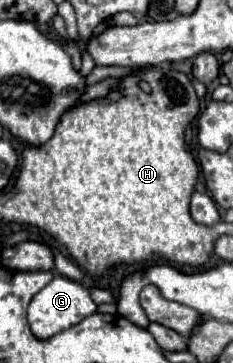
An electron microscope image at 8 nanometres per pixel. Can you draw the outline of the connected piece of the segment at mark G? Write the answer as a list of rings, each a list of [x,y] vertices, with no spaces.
[[[57,274],[43,290],[39,290],[33,296],[33,300],[31,300],[29,308],[27,308],[27,322],[29,322],[29,328],[31,328],[35,338],[47,340],[47,338],[59,334],[59,332],[79,324],[81,320],[85,320],[93,312],[97,312],[97,304],[91,300],[89,290],[83,288],[79,282]]]

